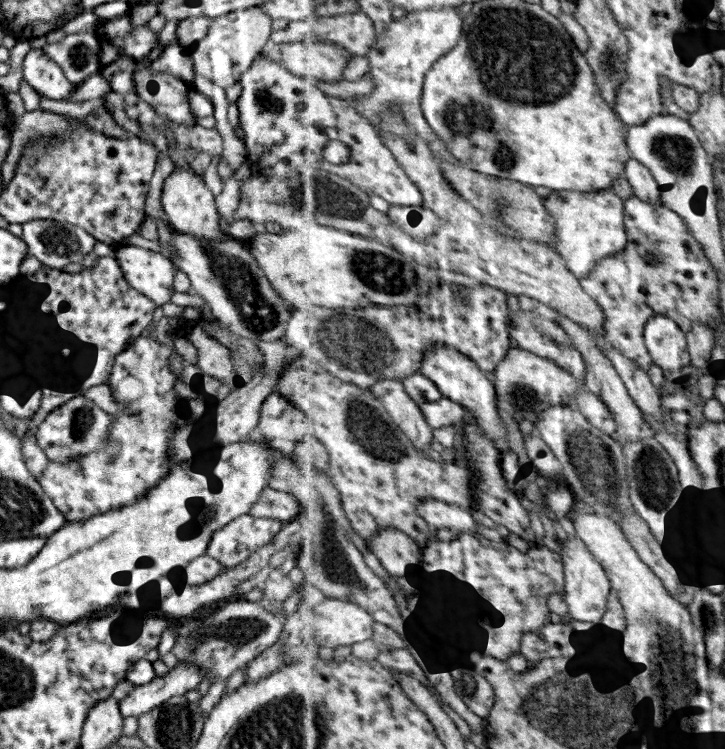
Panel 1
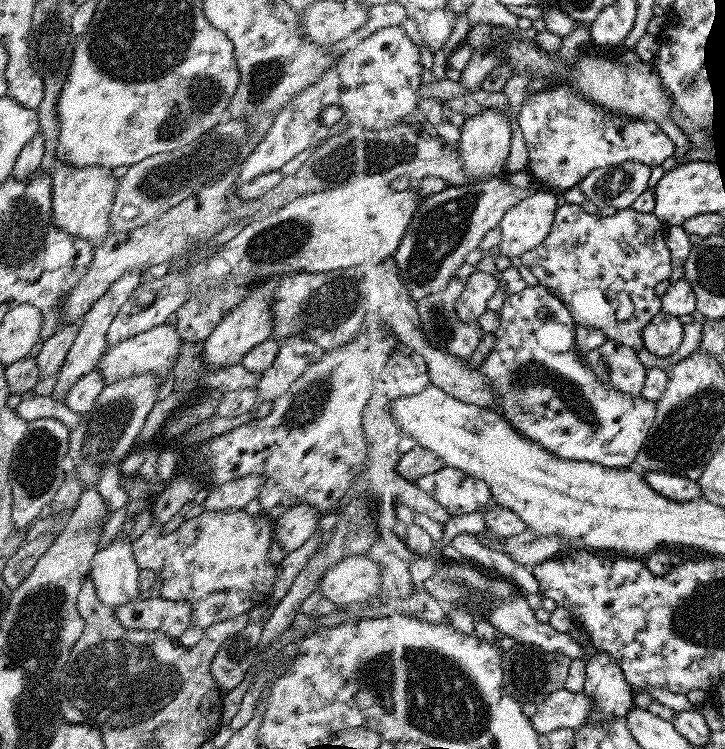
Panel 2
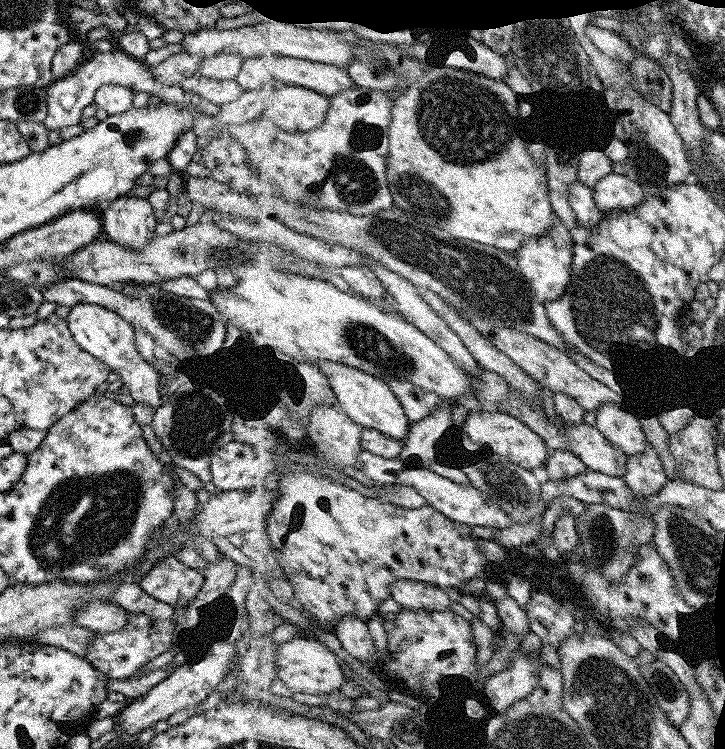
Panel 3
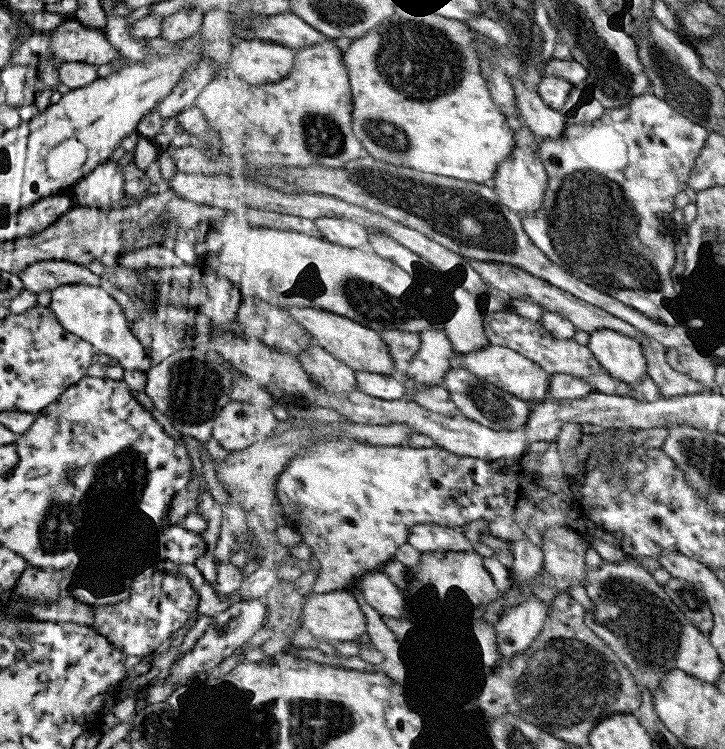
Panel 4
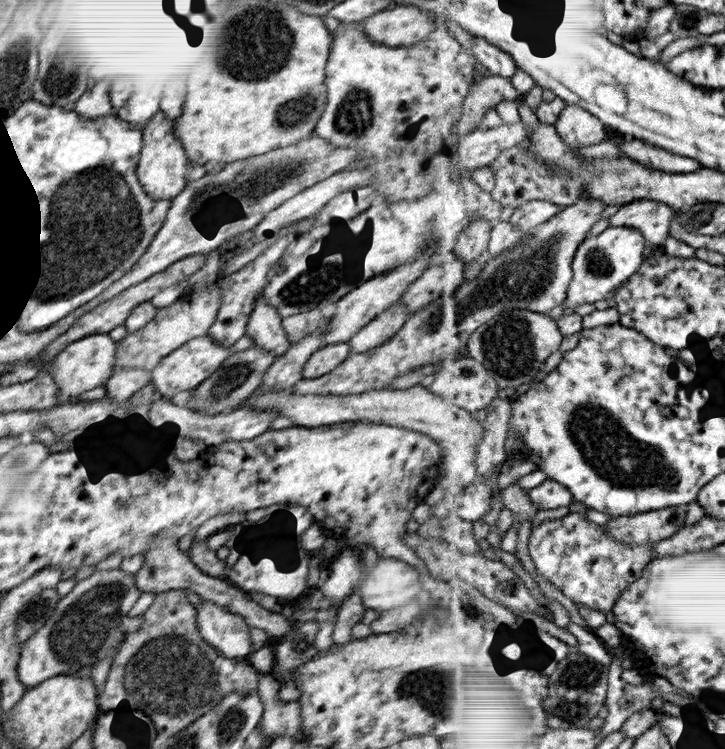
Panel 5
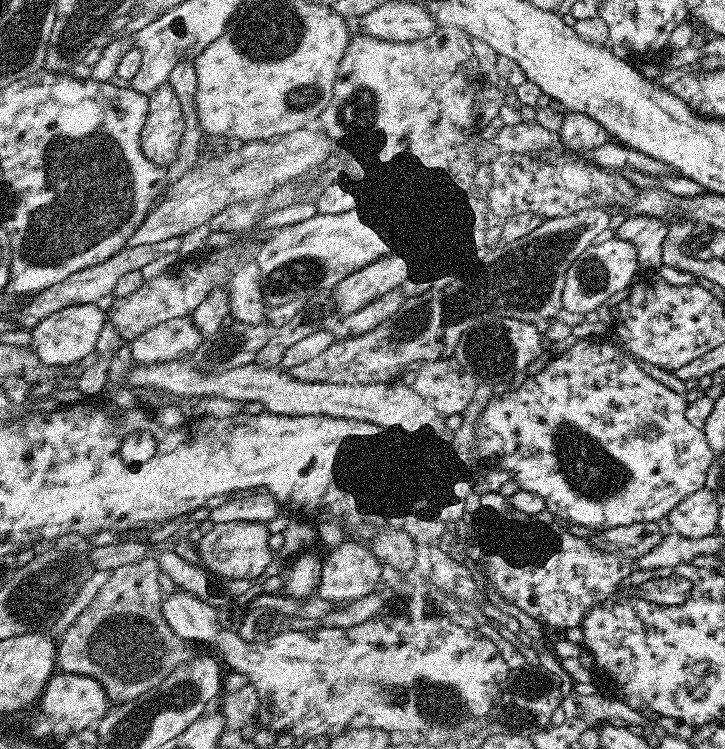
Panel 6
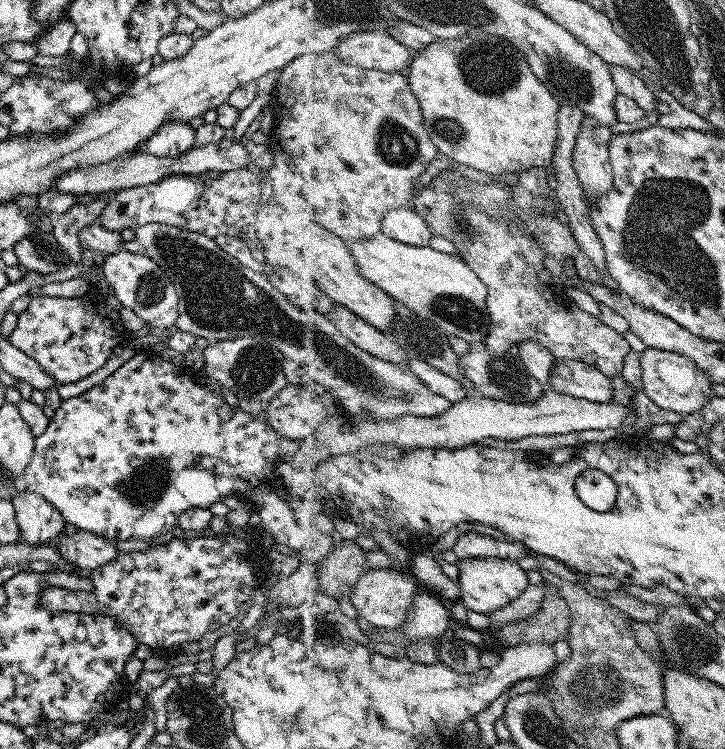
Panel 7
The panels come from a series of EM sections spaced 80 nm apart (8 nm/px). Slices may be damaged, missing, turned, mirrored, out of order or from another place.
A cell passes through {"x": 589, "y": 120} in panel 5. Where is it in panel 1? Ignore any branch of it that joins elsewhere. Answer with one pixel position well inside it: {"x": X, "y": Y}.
{"x": 191, "y": 209}

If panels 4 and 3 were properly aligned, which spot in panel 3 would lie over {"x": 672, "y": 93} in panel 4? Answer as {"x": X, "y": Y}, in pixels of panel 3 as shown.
{"x": 706, "y": 182}

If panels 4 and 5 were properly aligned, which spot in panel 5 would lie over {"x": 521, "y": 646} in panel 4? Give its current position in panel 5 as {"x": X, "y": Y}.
{"x": 214, "y": 637}

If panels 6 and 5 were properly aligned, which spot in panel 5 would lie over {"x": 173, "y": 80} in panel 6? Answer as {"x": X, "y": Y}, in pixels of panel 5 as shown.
{"x": 166, "y": 105}

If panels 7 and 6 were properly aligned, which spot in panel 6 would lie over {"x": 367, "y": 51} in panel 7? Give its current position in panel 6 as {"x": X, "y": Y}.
{"x": 393, "y": 24}

